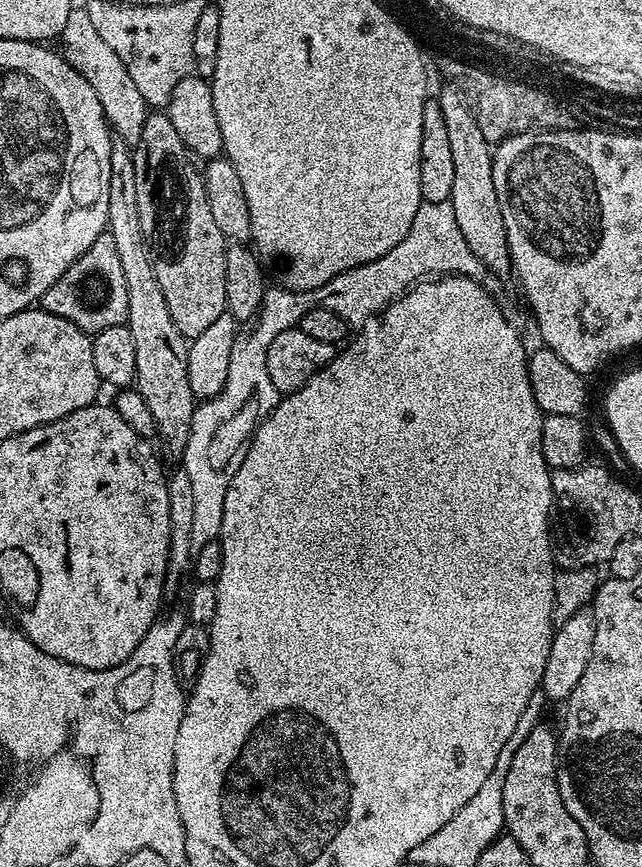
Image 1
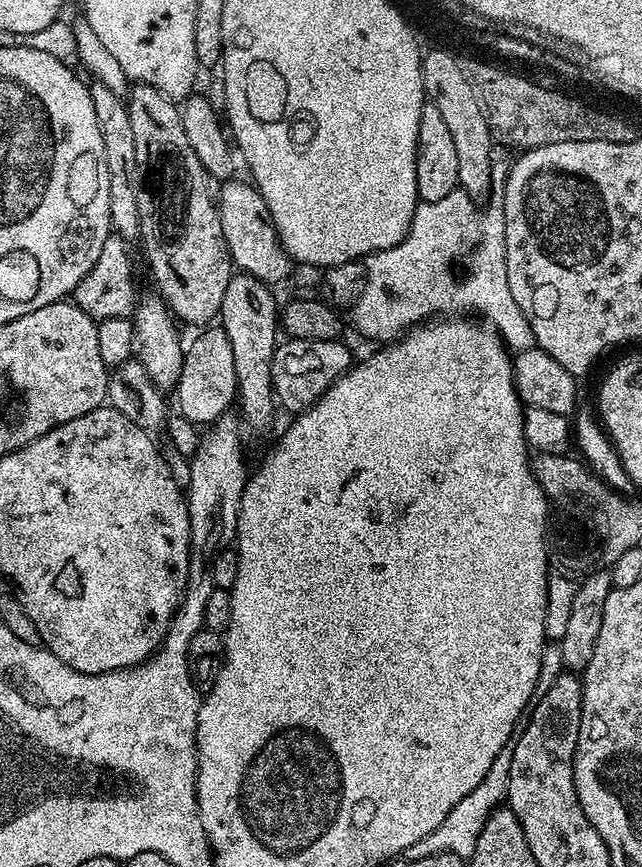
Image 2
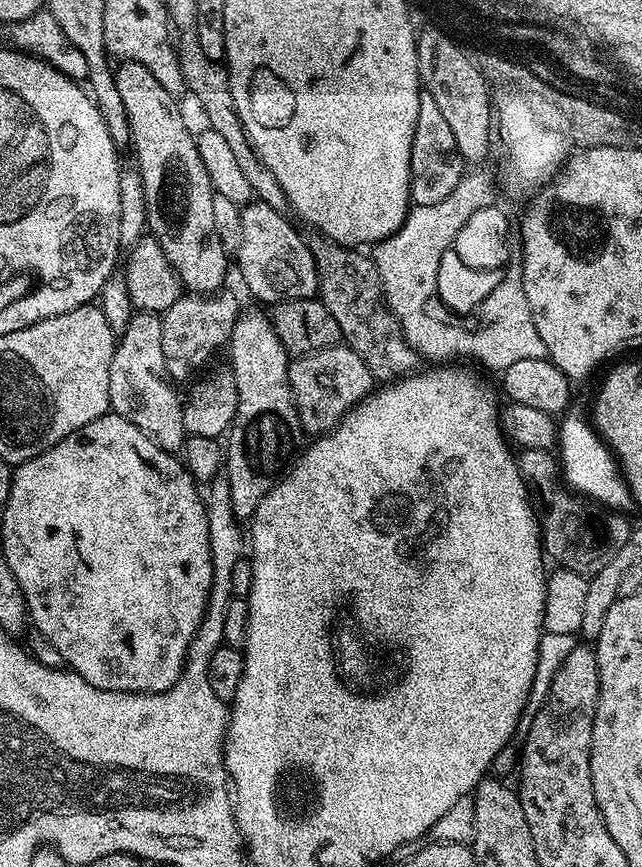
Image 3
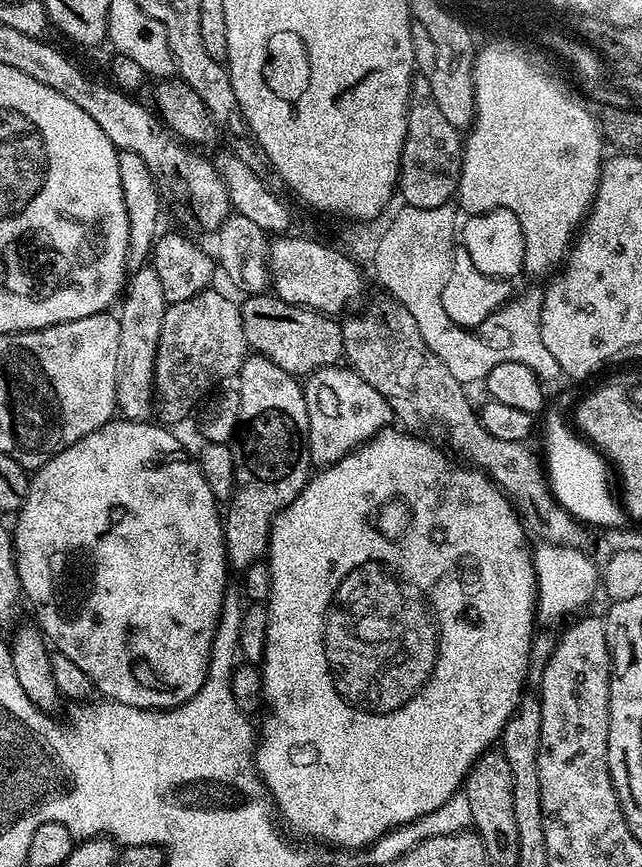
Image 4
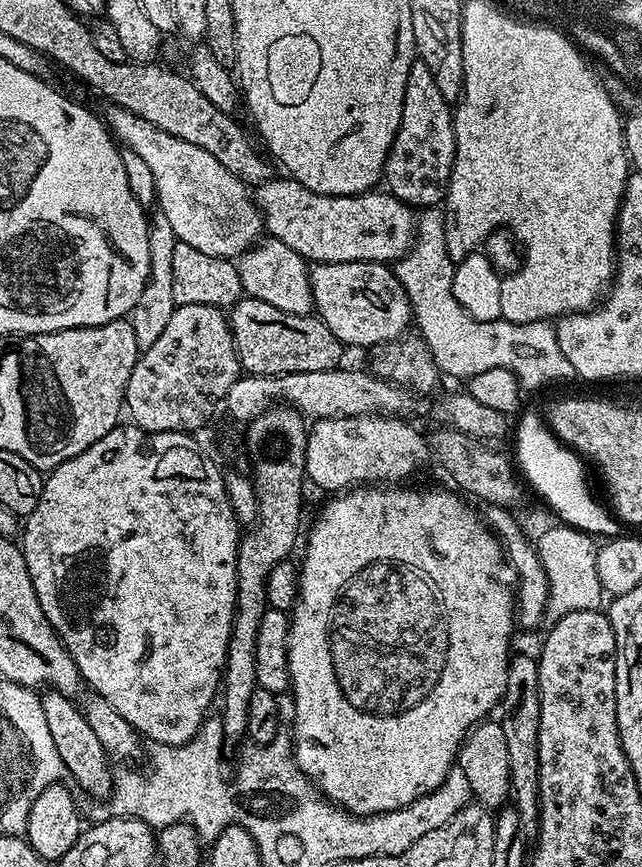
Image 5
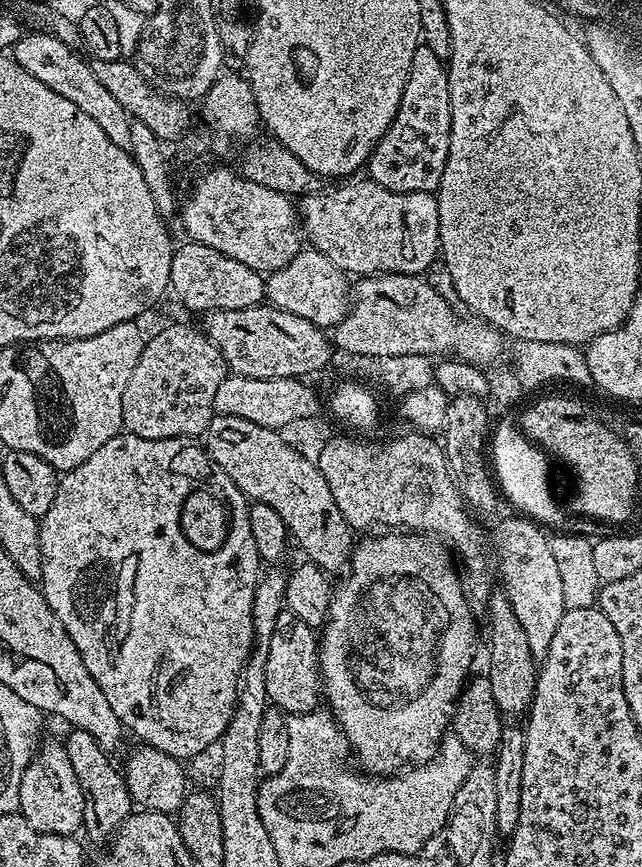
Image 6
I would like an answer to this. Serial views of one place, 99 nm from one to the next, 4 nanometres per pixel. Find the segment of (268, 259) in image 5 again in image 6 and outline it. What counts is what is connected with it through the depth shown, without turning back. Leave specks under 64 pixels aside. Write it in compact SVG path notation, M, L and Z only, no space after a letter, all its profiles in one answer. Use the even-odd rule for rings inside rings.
M304 248L286 266L269 273L265 279L265 299L278 309L328 330L340 324L349 310L350 288L346 286L346 280L345 273L324 254L313 248Z

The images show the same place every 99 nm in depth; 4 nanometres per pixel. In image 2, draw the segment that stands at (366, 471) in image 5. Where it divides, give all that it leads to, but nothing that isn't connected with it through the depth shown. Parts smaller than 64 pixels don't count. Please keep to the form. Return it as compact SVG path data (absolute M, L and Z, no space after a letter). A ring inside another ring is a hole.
M285 339L277 343L276 352L272 355L272 391L281 409L284 408L291 414L299 414L308 411L316 399L320 397L329 386L332 385L343 372L347 372L354 363L354 357L350 349L344 345L343 339L339 340L293 340Z

